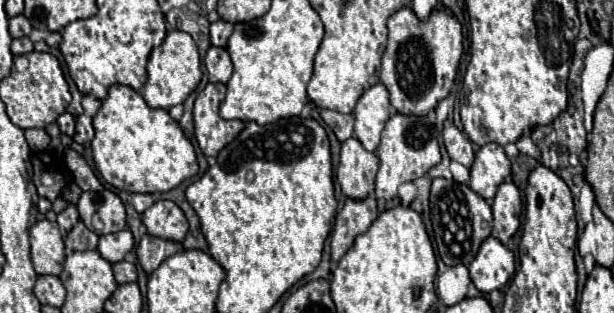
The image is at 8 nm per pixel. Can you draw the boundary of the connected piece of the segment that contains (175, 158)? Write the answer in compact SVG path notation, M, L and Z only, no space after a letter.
M112 85L94 117L94 165L106 183L128 193L166 193L198 173L192 143L166 109L150 109L140 93Z

